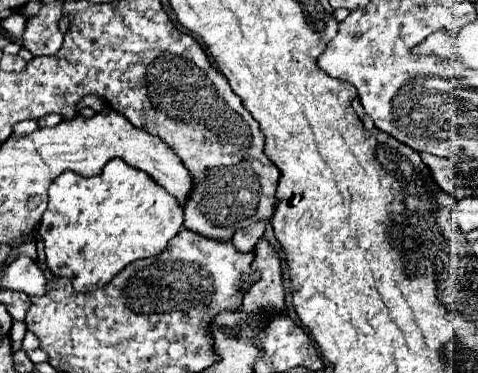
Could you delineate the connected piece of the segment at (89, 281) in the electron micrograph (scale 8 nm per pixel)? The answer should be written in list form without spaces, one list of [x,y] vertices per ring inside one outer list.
[[[122,159],[108,161],[100,175],[90,179],[80,177],[72,171],[64,171],[48,191],[48,209],[42,215],[38,233],[44,239],[44,253],[48,269],[56,277],[68,277],[76,293],[90,293],[104,287],[118,271],[126,265],[160,255],[168,241],[182,229],[184,211],[178,201],[166,193],[158,183],[154,183],[146,173],[126,165]]]

